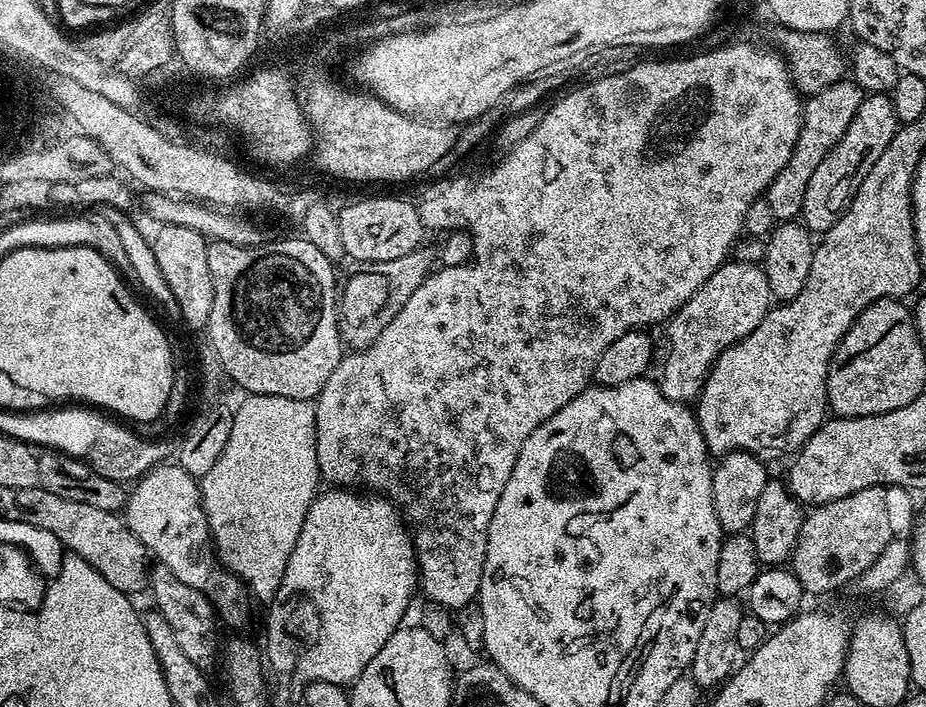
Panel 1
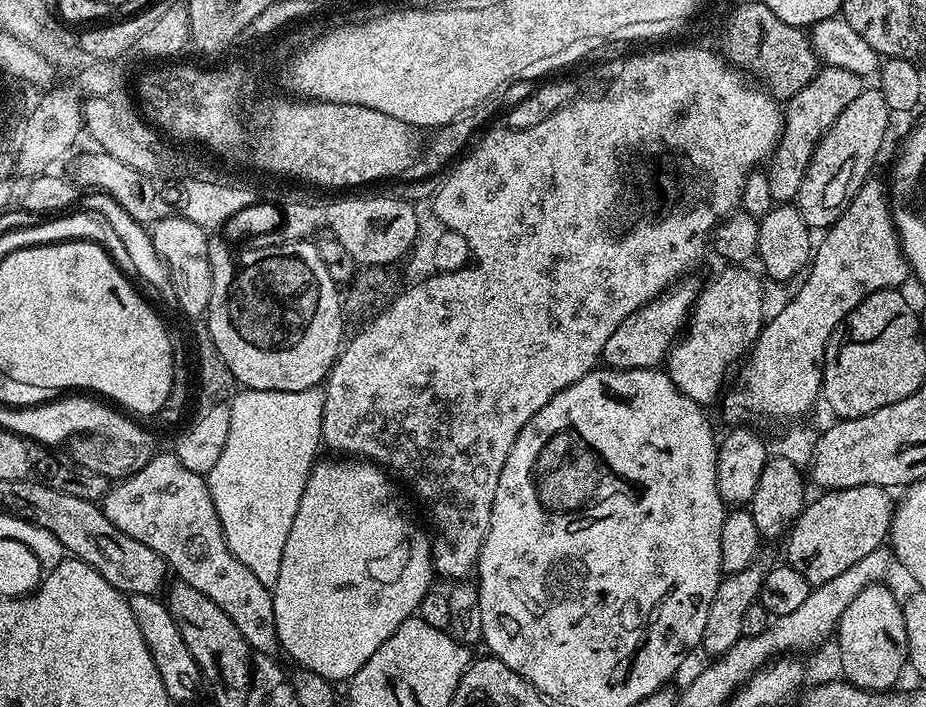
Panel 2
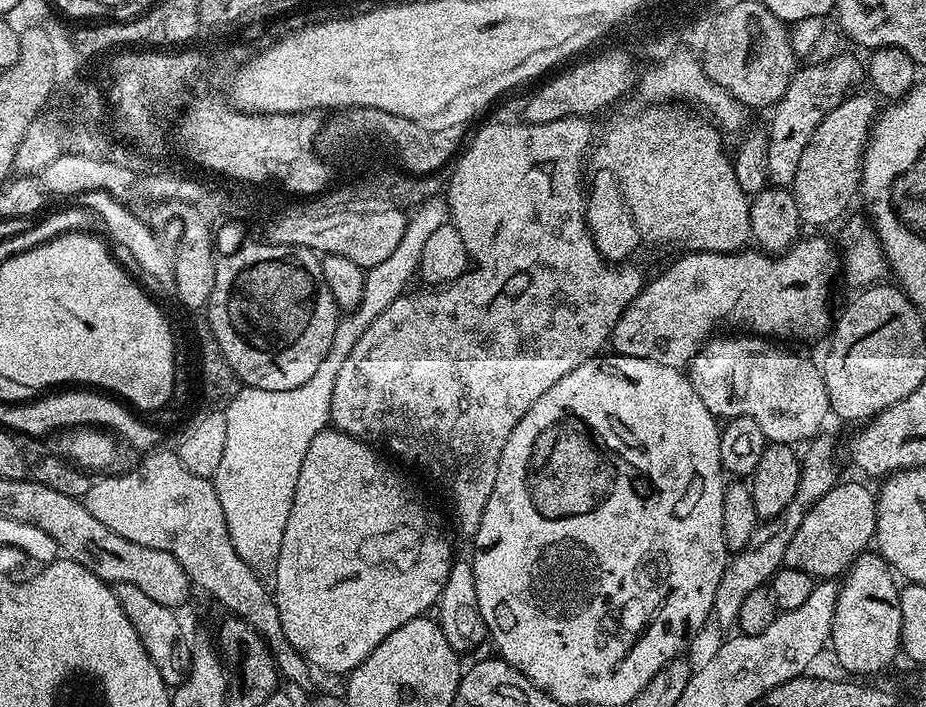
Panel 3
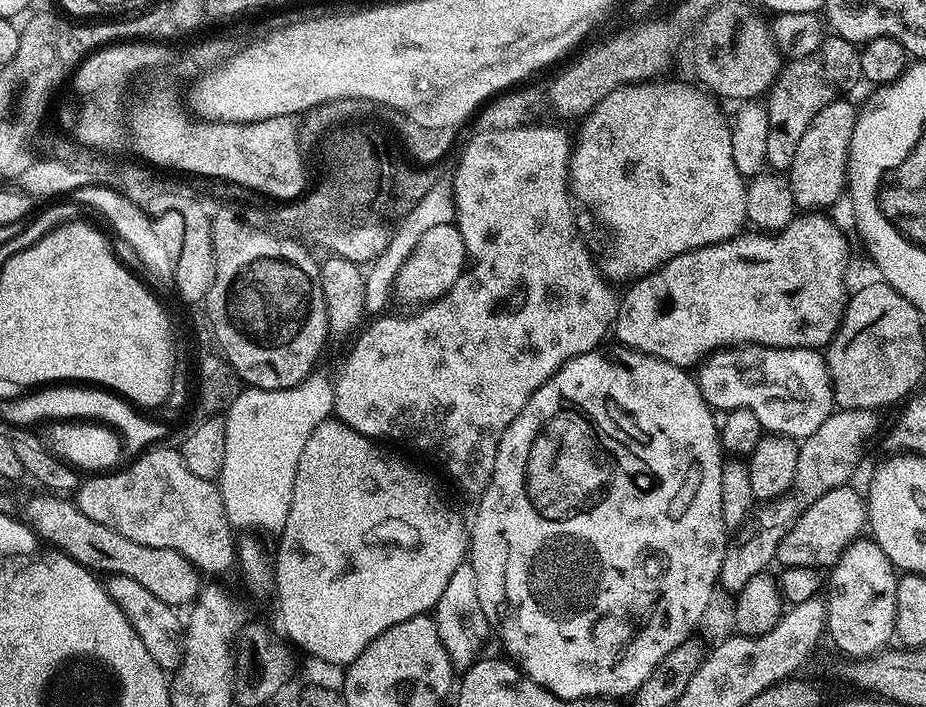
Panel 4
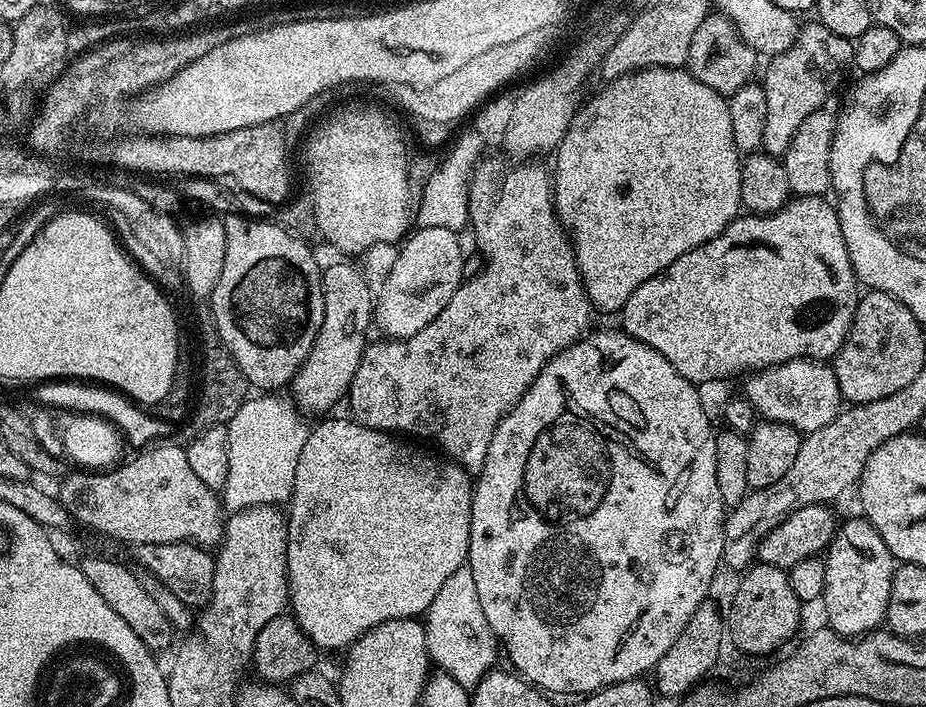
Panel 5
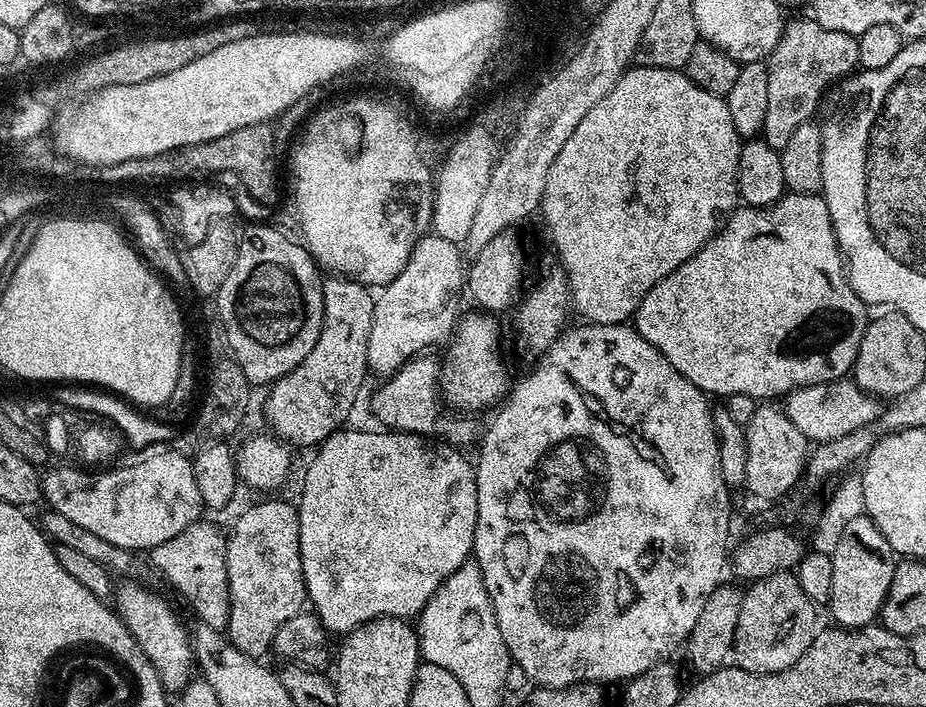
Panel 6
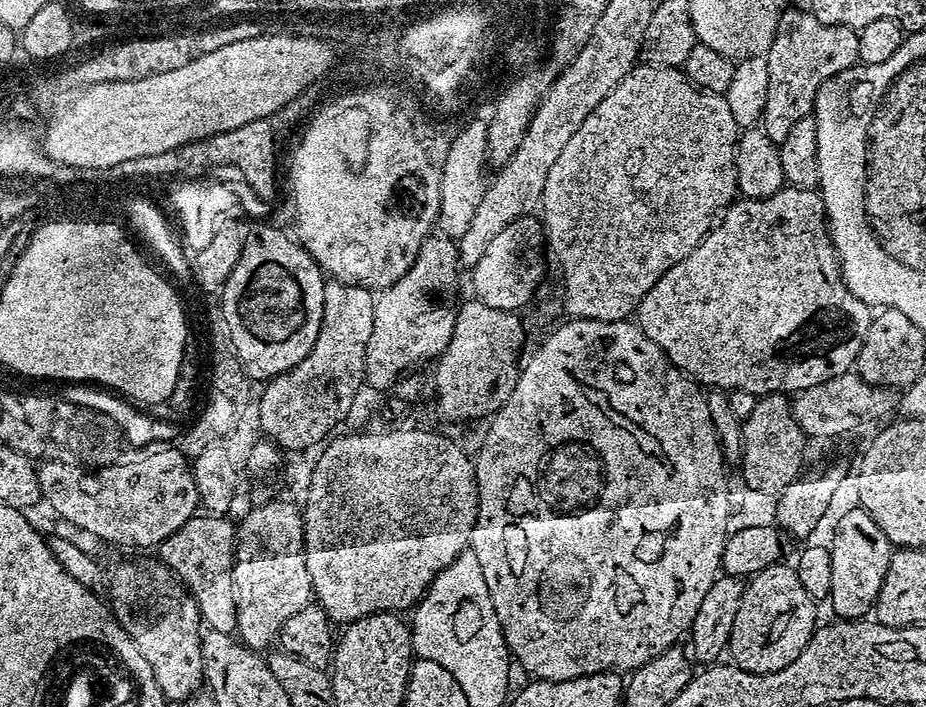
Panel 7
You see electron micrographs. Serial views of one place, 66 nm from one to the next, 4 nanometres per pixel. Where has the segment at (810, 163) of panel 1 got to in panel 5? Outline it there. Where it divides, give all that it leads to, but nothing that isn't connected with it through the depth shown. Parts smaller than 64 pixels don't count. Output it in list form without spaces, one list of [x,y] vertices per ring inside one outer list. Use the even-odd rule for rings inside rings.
[[[813,22],[799,29],[796,40],[785,52],[767,61],[762,83],[766,94],[766,127],[762,129],[760,148],[768,155],[783,157],[790,138],[810,114],[825,107],[828,91],[840,80],[840,75],[852,64],[853,41],[846,36],[834,34],[825,24]]]

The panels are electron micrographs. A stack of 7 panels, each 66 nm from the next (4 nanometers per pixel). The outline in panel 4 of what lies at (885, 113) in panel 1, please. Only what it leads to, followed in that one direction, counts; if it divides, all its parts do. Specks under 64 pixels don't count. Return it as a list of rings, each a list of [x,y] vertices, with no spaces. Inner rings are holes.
[[[841,98],[830,102],[830,106],[822,106],[814,122],[806,126],[806,134],[802,134],[798,150],[794,150],[794,162],[790,162],[786,175],[797,209],[828,210],[839,196],[845,195],[848,146],[858,111],[857,105],[852,105],[847,99]]]

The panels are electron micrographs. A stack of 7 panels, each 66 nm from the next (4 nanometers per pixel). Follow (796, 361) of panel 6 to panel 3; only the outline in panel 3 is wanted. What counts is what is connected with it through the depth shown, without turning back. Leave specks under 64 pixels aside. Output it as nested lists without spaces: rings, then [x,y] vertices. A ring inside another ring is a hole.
[[[806,236],[797,239],[790,251],[779,258],[764,250],[685,251],[677,255],[680,257],[665,272],[658,273],[653,280],[651,277],[634,302],[626,306],[622,318],[618,318],[612,331],[611,351],[618,356],[650,358],[654,362],[662,362],[662,366],[683,369],[717,331],[716,324],[732,324],[735,320],[744,320],[745,326],[753,328],[760,336],[785,336],[788,340],[827,337],[834,324],[834,312],[828,309],[828,299],[832,296],[832,275],[838,272],[838,252],[822,237]]]

